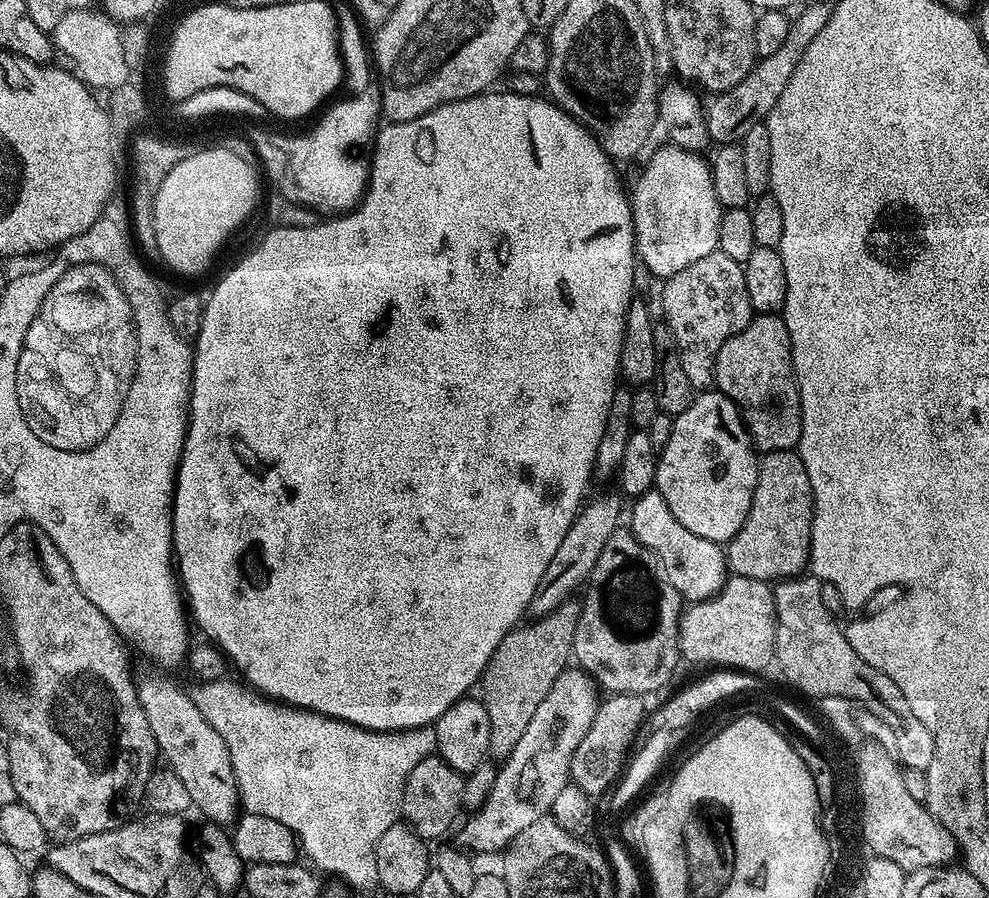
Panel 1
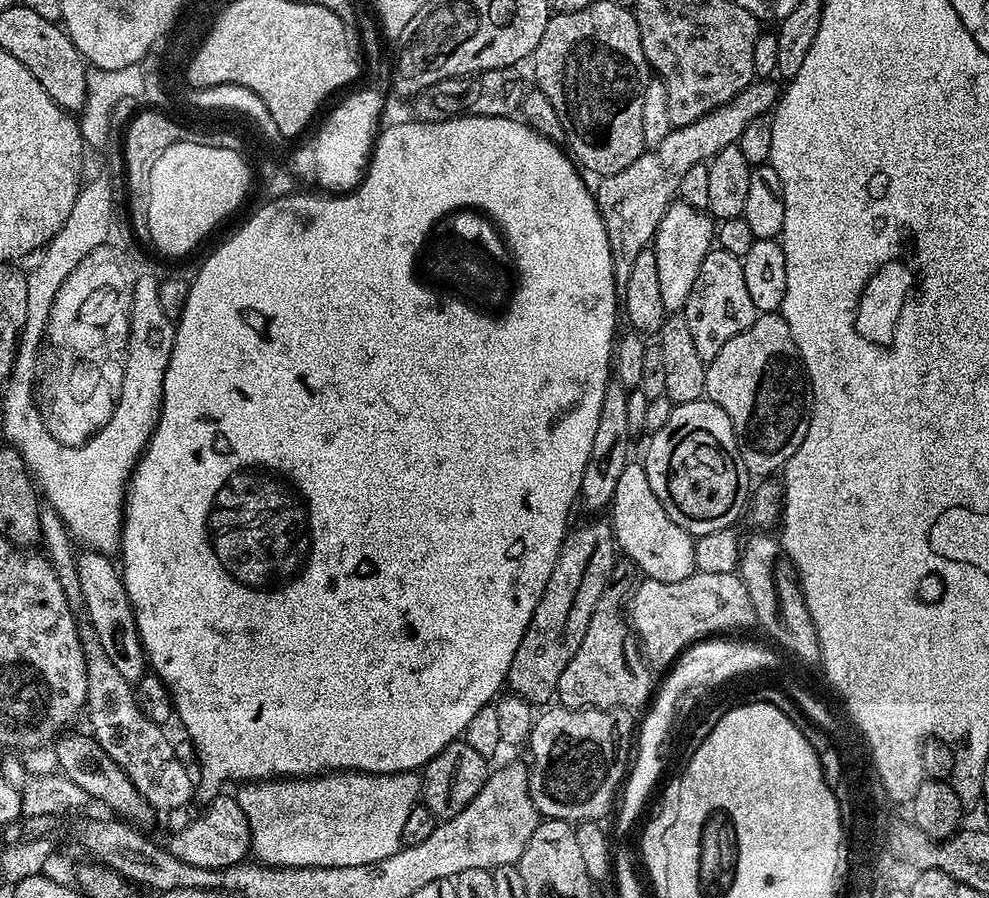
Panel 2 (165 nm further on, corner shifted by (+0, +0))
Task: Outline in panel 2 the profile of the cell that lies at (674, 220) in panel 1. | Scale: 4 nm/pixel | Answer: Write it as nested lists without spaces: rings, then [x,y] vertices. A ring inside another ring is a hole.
[[[673,202],[658,222],[658,230],[652,237],[650,247],[654,258],[658,260],[658,283],[665,313],[679,313],[686,306],[686,298],[690,298],[694,290],[694,282],[706,254],[714,247],[713,221],[699,208],[683,202]]]

